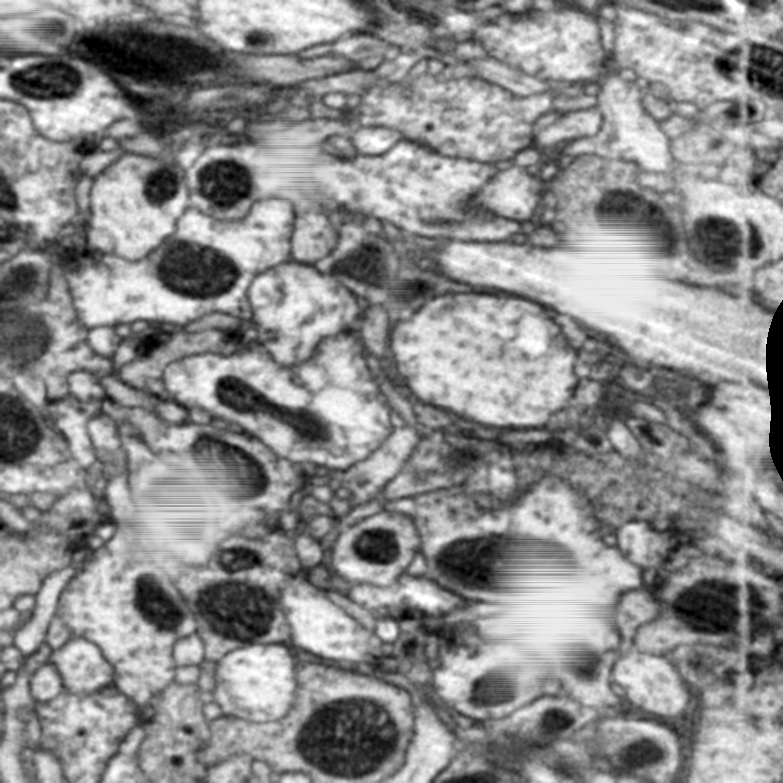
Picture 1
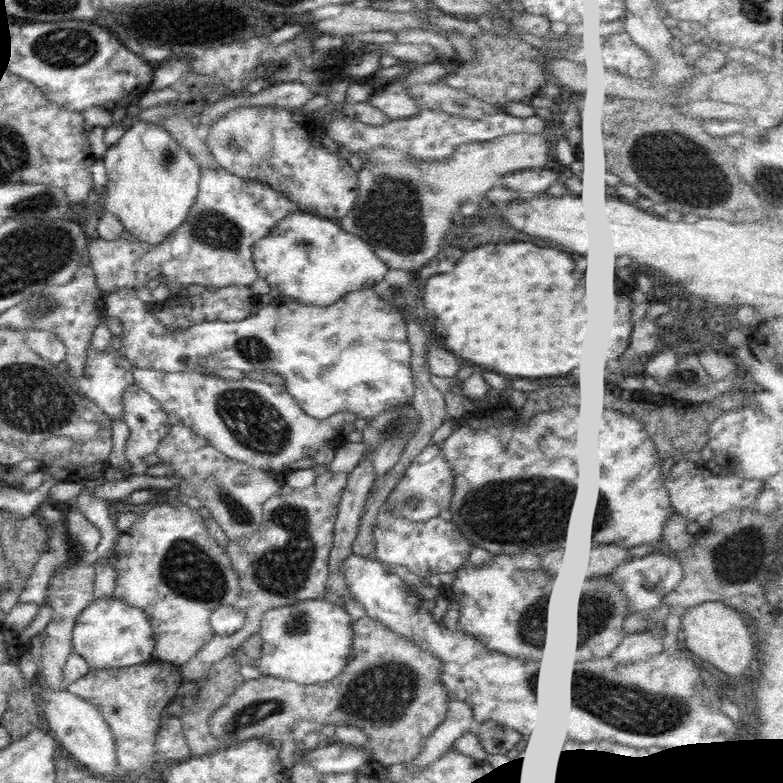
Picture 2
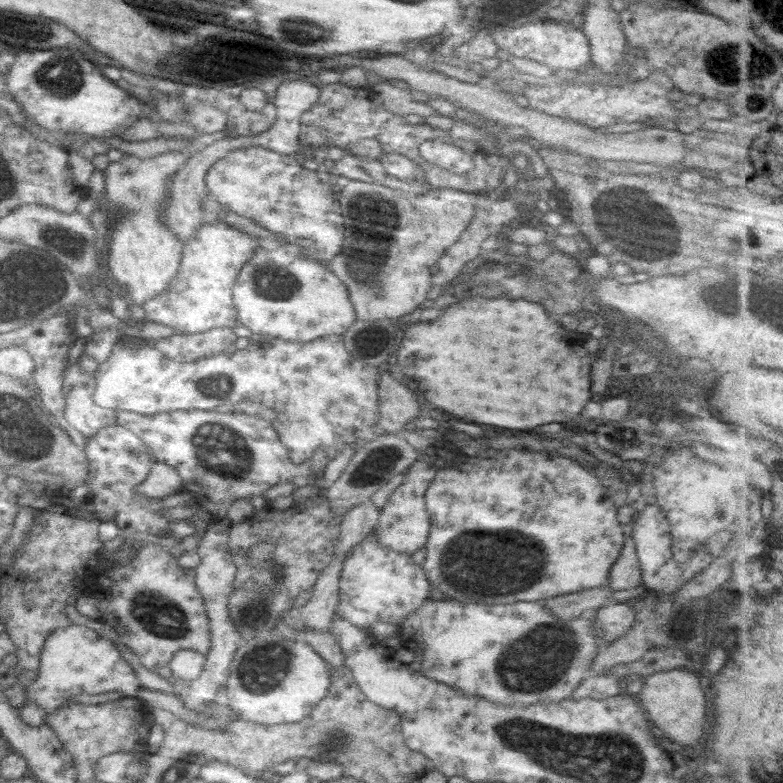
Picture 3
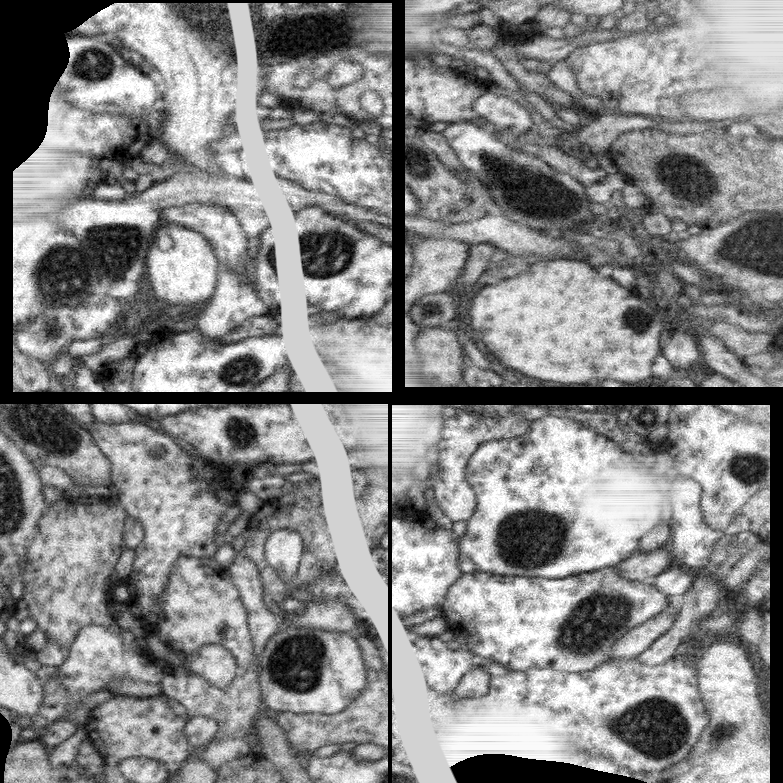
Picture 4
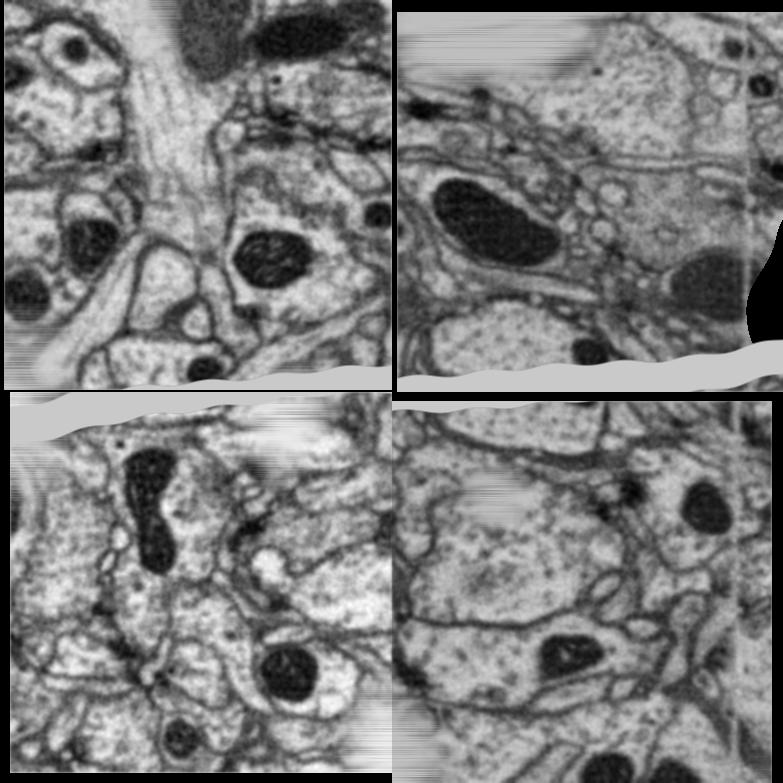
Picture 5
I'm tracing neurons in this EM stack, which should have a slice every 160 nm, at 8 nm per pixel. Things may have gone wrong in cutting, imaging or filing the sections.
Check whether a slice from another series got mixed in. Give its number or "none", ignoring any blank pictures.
none

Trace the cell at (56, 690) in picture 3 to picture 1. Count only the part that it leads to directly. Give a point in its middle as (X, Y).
(83, 671)

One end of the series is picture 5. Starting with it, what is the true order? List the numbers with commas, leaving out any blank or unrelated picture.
5, 4, 3, 2, 1

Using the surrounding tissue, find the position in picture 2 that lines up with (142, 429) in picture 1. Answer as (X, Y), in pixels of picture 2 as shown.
(168, 393)

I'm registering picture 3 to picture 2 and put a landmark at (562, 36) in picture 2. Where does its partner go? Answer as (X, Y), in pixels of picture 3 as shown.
(545, 89)

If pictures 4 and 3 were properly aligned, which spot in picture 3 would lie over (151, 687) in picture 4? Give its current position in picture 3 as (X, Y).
(120, 689)

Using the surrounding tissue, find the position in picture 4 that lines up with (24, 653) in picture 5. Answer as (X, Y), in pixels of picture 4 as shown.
(42, 651)

